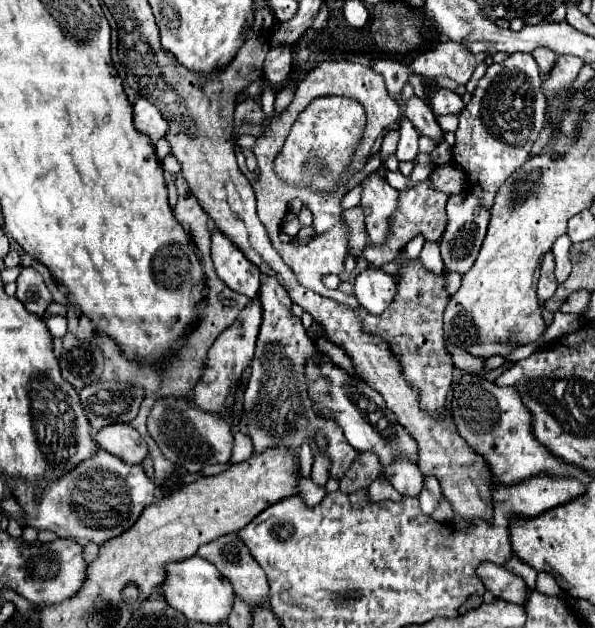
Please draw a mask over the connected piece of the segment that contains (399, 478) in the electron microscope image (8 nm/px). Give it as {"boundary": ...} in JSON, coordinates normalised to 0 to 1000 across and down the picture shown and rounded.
{"boundary":[[[667,731],[661,744],[647,750],[650,766],[681,791],[704,791],[704,785],[714,775],[714,760],[708,756],[704,744],[691,737],[687,731]]]}

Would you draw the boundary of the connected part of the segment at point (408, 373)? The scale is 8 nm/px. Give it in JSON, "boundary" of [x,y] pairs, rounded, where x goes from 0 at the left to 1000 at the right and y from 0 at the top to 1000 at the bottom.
{"boundary":[[[687,412],[674,419],[667,444],[667,470],[661,482],[640,502],[617,498],[607,521],[613,530],[637,533],[654,546],[654,559],[664,565],[664,572],[671,572],[681,607],[704,623],[704,648],[711,648],[711,654],[718,654],[724,664],[741,667],[765,594],[758,562],[748,553],[751,540],[745,527],[745,498],[755,482],[748,438],[714,428],[708,412]]]}

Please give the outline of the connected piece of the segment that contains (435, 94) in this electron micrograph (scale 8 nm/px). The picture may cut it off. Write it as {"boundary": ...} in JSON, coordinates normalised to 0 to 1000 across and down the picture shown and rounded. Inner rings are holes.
{"boundary":[[[734,135],[714,139],[714,164],[724,170],[731,183],[771,180],[778,174],[778,161],[765,145],[751,139],[734,139]]]}

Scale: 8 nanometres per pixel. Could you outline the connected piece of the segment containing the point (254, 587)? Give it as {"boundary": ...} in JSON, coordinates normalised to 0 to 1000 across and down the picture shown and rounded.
{"boundary":[[[375,852],[371,858],[361,858],[348,868],[338,868],[334,877],[331,877],[334,887],[348,890],[351,896],[358,896],[371,916],[378,922],[388,925],[395,944],[405,951],[408,960],[415,960],[418,967],[442,967],[452,960],[452,928],[449,928],[449,919],[445,919],[445,909],[439,906],[439,900],[422,887],[418,874],[412,871],[412,865],[395,852]]]}

